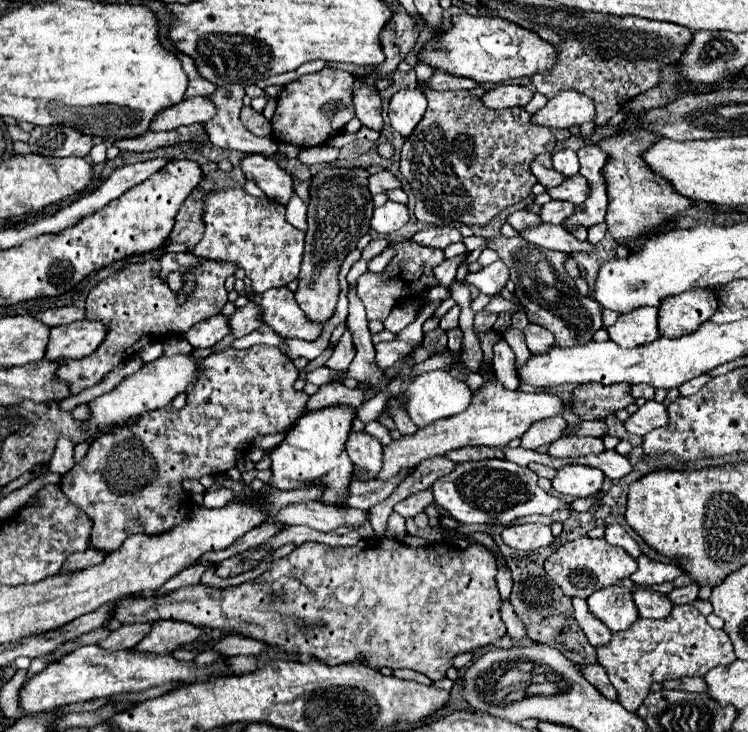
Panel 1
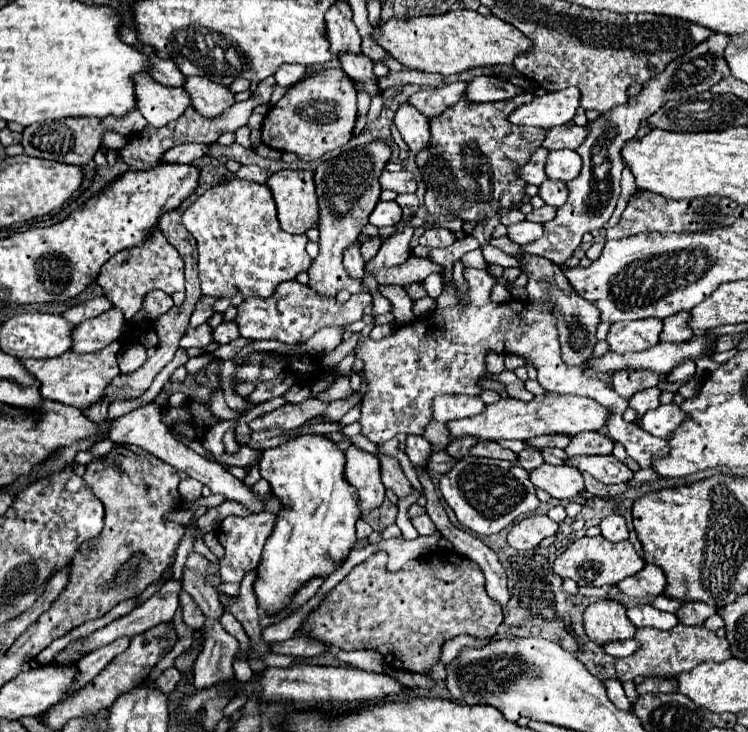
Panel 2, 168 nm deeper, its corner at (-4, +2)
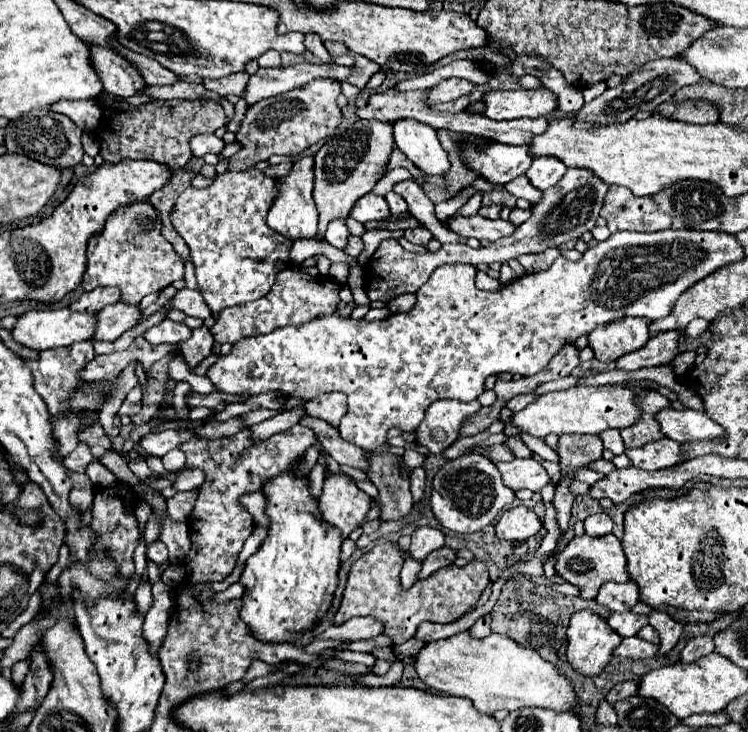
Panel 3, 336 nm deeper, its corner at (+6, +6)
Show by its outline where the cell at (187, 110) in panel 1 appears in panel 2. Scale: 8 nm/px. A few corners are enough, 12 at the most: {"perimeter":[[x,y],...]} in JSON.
{"perimeter":[[136,78],[138,112],[154,128],[192,106],[184,88]]}

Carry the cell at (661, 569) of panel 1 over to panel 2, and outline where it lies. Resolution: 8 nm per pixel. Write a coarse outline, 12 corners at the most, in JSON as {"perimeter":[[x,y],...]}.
{"perimeter":[[646,564],[618,588],[628,596],[662,594],[666,576]]}

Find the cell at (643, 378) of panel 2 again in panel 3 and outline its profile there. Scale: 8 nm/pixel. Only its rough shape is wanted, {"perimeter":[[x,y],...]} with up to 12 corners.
{"perimeter":[[684,328],[652,336],[624,354],[616,368],[640,370],[676,358]]}

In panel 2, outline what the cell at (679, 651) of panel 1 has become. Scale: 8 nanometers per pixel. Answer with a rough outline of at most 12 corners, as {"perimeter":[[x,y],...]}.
{"perimeter":[[704,624],[642,628],[616,678],[676,678],[732,658]]}

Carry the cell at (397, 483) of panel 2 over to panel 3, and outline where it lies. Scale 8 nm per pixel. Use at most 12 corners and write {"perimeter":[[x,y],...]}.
{"perimeter":[[304,416],[322,448],[338,464],[368,468],[362,448],[340,438],[324,420]]}

